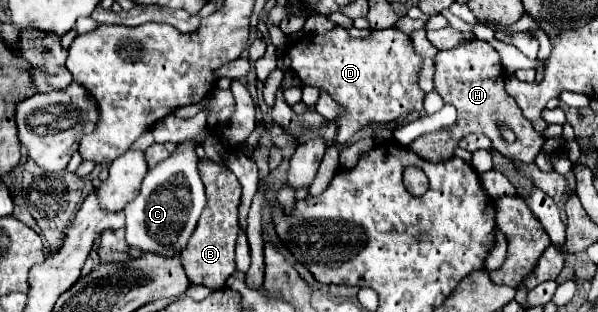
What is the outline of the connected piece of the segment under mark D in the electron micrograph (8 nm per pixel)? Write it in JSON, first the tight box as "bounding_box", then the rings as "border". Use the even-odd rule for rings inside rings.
{"bounding_box":[287,26,425,144],"border":[[[337,26],[323,36],[305,34],[287,50],[291,54],[291,70],[303,84],[325,88],[347,110],[335,120],[339,128],[335,142],[339,144],[347,144],[369,122],[393,122],[411,110],[423,110],[425,92],[417,86],[421,56],[413,52],[409,36],[401,30],[373,30],[367,38],[351,38],[345,28]]]}

